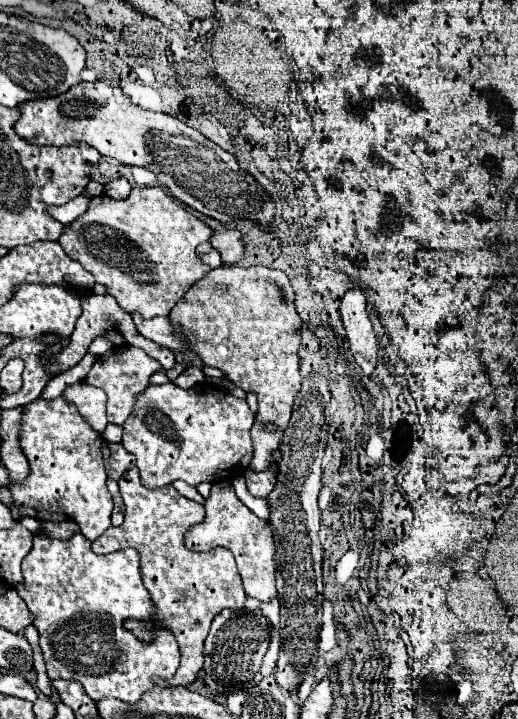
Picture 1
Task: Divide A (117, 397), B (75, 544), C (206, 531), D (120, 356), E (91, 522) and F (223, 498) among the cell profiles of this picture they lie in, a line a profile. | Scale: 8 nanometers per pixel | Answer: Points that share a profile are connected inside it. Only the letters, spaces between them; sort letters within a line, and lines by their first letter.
A D
B
C F
E

